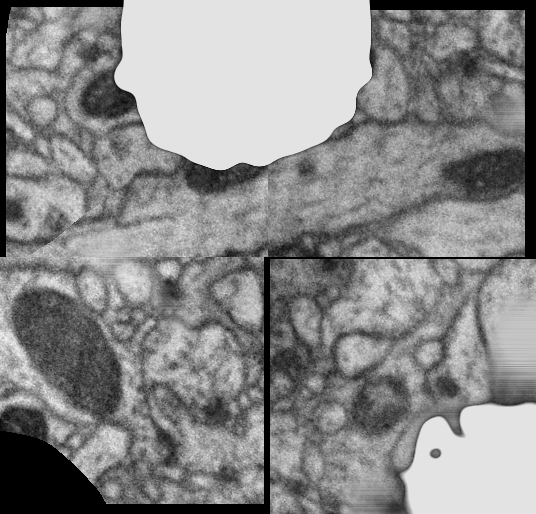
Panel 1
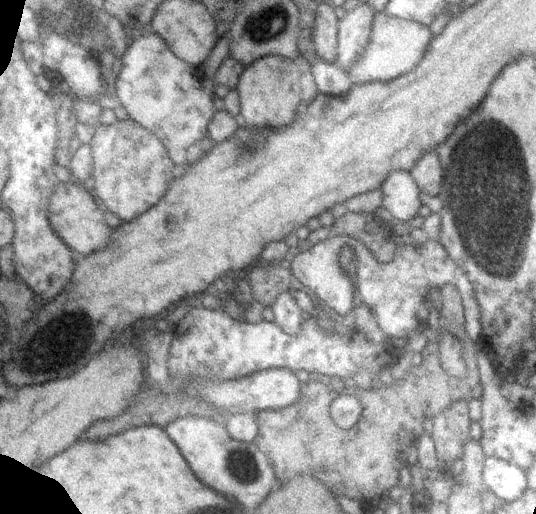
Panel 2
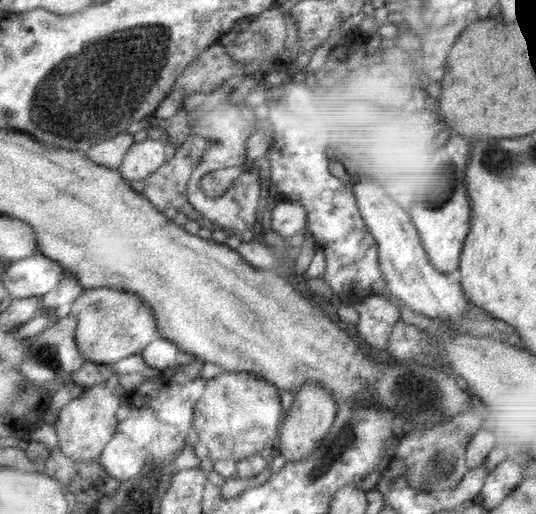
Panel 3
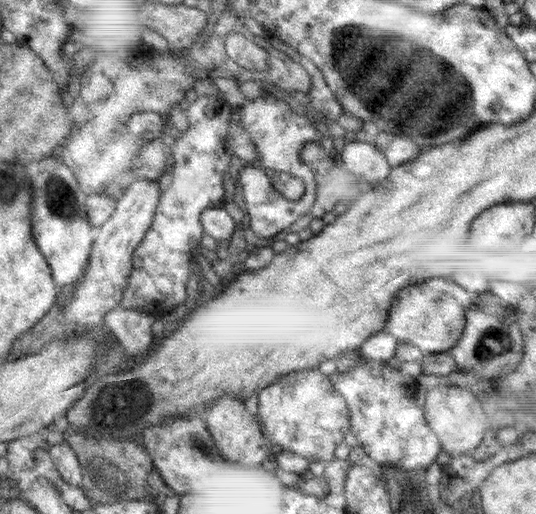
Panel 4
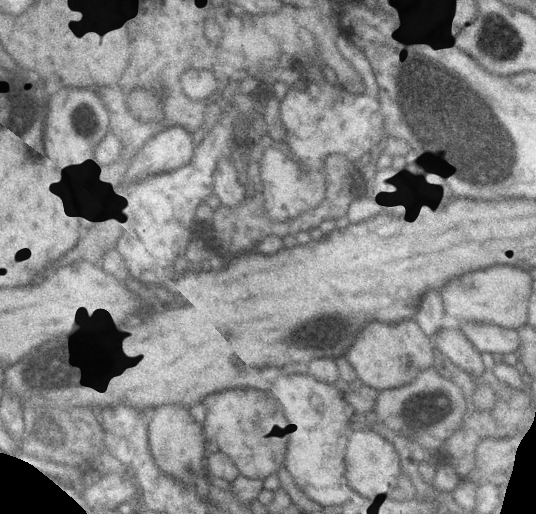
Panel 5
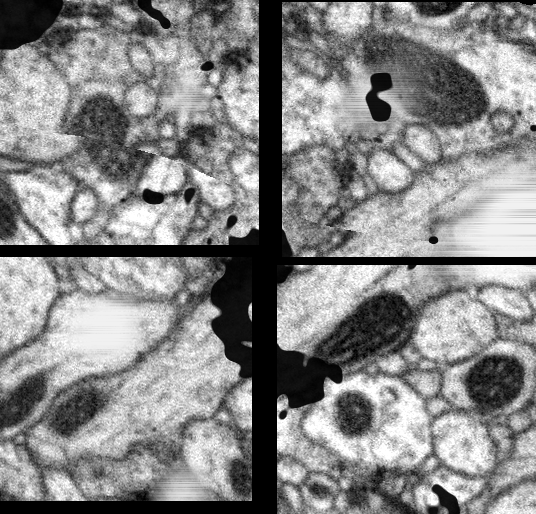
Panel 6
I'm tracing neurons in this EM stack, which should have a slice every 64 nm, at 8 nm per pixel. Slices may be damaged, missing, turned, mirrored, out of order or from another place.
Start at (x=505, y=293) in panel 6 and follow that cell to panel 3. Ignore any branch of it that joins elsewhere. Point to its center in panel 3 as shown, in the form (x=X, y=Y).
(x=19, y=312)

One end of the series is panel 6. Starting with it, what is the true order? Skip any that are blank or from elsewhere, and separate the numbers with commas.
6, 1, 5, 2, 4, 3

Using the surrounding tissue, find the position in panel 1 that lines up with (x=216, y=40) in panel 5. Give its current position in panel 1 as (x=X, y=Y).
(x=309, y=457)

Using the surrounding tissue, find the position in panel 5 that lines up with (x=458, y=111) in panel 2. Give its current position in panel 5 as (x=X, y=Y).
(x=494, y=204)

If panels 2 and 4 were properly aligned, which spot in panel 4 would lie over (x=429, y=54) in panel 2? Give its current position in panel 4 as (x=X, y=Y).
(x=509, y=197)

